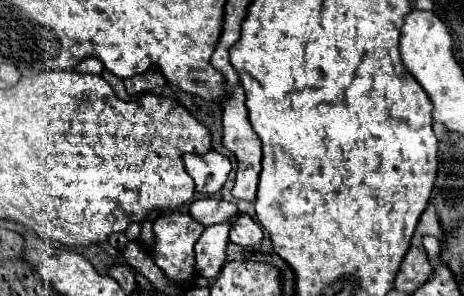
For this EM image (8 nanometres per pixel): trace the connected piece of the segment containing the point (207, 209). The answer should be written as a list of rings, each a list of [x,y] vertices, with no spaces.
[[[202,198],[202,200],[194,200],[190,204],[190,214],[194,220],[198,220],[204,226],[212,226],[212,224],[220,224],[220,222],[228,222],[236,216],[236,204],[234,202],[226,202],[226,200],[216,200],[216,198]]]

